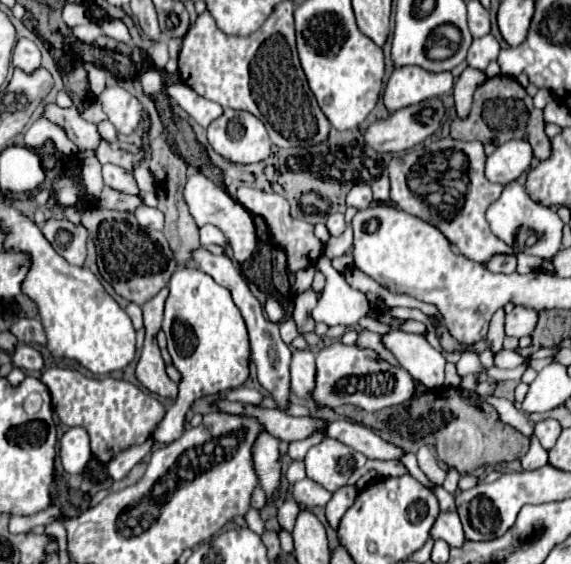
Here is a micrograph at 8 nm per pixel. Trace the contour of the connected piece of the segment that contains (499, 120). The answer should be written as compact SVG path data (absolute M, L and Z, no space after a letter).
M497 75L493 79L487 79L473 97L473 109L467 119L455 119L451 125L451 137L453 139L465 139L465 141L481 141L501 145L511 139L527 139L533 147L535 159L547 159L551 155L549 139L543 131L543 111L535 109L531 103L531 97L525 93L525 89L507 75Z

